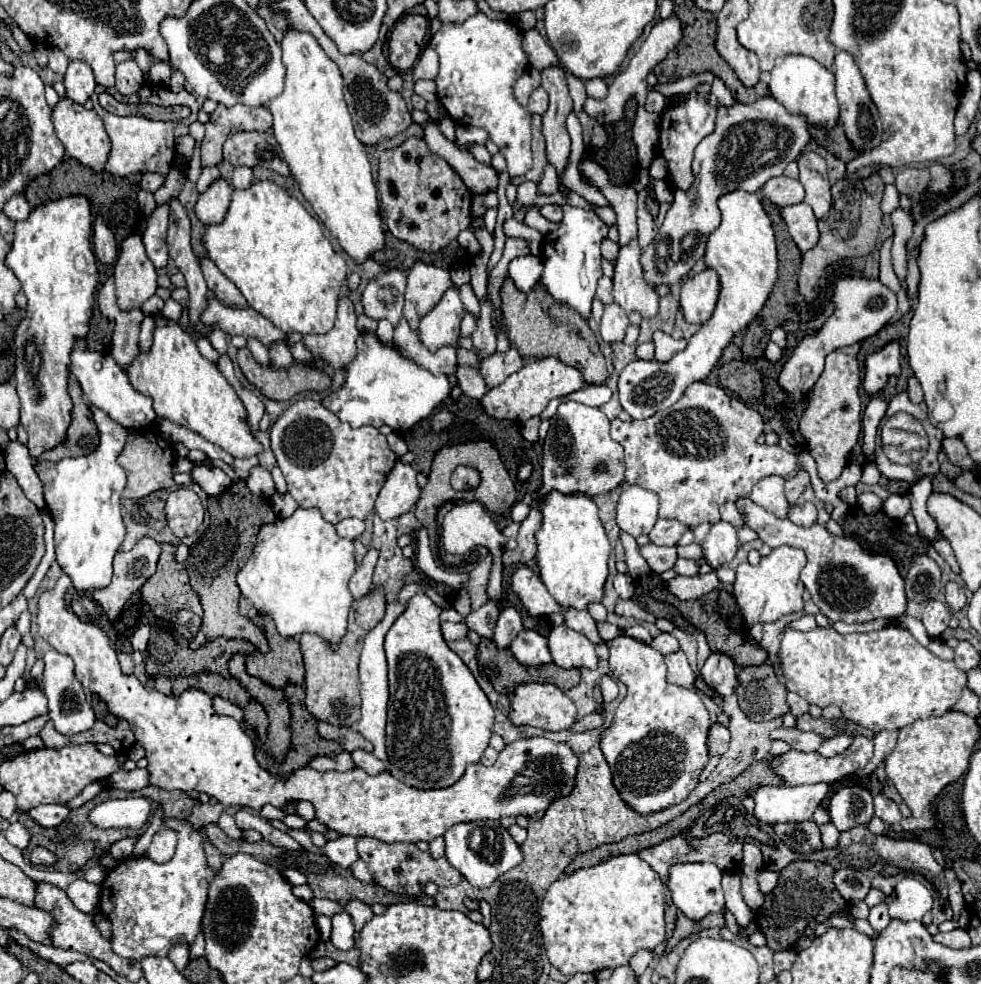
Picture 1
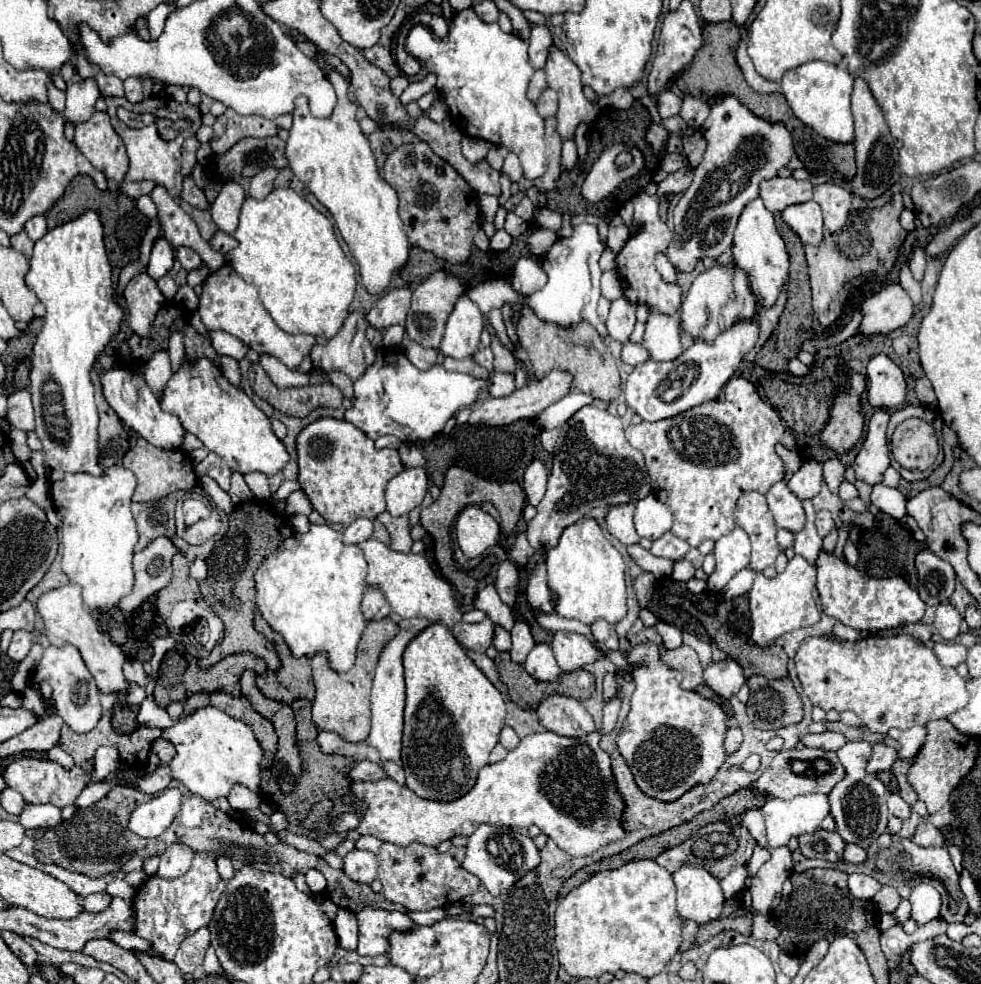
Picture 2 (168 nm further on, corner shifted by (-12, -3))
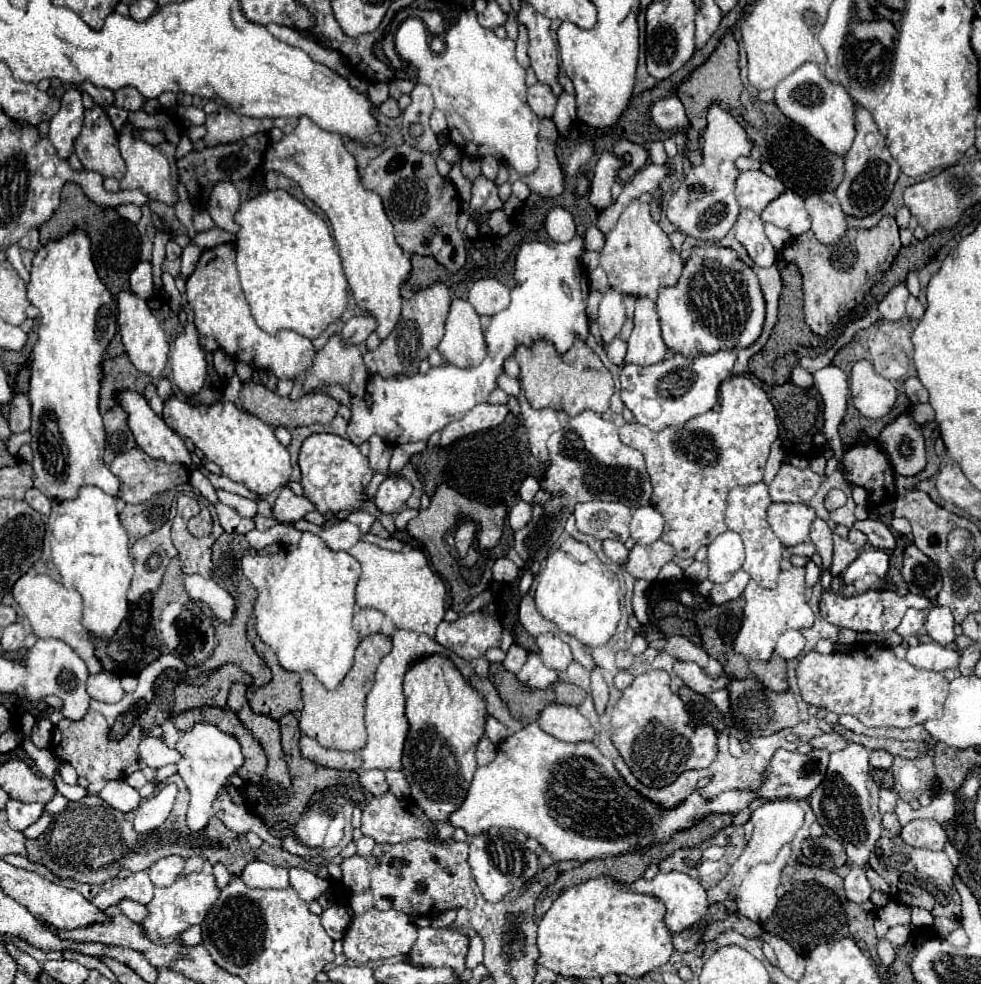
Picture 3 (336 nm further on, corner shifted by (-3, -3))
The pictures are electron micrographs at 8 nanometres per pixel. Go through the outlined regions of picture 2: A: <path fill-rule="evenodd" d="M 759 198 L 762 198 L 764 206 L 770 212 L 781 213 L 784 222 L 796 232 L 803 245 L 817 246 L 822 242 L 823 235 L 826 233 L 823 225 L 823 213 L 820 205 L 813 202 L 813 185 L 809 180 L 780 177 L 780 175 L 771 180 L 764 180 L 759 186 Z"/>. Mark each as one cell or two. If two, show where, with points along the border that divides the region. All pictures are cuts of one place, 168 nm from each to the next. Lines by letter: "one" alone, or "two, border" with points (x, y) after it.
A: two, border (812, 200), (789, 205), (781, 213)

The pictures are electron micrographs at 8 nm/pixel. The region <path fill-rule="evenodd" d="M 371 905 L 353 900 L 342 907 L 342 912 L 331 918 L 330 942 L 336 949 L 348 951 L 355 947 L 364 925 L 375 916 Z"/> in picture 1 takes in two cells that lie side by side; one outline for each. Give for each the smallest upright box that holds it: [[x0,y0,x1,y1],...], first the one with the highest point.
[[342,900,375,940],[330,912,357,951]]

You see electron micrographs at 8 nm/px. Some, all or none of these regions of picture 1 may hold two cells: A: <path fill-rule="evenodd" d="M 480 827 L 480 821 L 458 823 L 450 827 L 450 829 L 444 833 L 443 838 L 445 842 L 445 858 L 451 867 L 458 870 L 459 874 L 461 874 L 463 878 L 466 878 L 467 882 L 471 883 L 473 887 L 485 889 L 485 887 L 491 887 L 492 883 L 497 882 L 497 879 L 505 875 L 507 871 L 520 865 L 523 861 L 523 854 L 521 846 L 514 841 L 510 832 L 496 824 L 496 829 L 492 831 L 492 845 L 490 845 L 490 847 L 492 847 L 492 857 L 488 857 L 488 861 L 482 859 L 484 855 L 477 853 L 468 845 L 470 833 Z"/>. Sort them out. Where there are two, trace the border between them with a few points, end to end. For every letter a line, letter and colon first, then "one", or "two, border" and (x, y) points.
A: one

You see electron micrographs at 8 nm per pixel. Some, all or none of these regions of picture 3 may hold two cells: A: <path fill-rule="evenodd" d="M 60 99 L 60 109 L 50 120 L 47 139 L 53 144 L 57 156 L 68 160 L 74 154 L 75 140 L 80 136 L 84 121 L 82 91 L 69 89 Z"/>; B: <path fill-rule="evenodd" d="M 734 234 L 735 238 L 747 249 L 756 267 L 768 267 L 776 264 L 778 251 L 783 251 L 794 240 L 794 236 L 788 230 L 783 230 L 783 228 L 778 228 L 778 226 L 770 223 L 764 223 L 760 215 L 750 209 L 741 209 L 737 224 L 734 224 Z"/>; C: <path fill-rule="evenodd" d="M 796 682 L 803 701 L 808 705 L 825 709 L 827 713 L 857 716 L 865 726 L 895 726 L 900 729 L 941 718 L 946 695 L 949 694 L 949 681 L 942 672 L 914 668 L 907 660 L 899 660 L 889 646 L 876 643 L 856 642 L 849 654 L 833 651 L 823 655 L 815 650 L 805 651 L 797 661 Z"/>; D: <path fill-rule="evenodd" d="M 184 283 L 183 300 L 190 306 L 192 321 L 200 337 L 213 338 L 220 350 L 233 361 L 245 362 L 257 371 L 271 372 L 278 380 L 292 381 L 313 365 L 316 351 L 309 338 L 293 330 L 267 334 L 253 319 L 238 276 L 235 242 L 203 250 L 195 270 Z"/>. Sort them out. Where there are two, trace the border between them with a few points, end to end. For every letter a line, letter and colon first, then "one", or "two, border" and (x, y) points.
A: one
B: two, border (764, 223), (764, 234), (777, 251)
C: one
D: one

